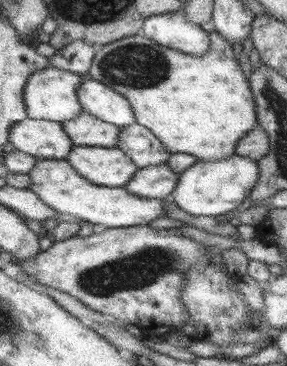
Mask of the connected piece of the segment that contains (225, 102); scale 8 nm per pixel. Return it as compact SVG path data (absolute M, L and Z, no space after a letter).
M217 31L214 33L213 48L203 58L159 44L143 33L117 40L101 47L90 77L109 84L109 87L127 96L138 122L155 132L173 154L194 154L203 161L227 160L238 154L241 140L261 126L260 112L252 82L247 80L243 66L237 61L235 48L223 35Z

